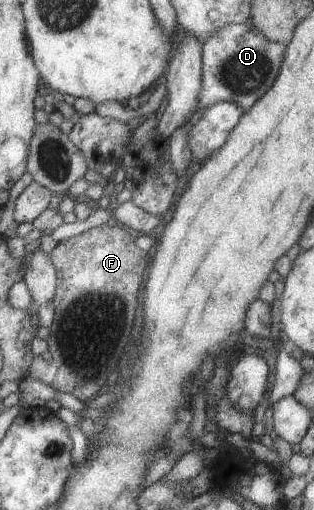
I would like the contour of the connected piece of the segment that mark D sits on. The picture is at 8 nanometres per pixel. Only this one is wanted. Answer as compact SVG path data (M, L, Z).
M229 24L211 34L201 44L201 91L198 107L206 107L218 101L235 102L245 111L258 100L275 81L283 61L285 45L264 38L252 24Z

